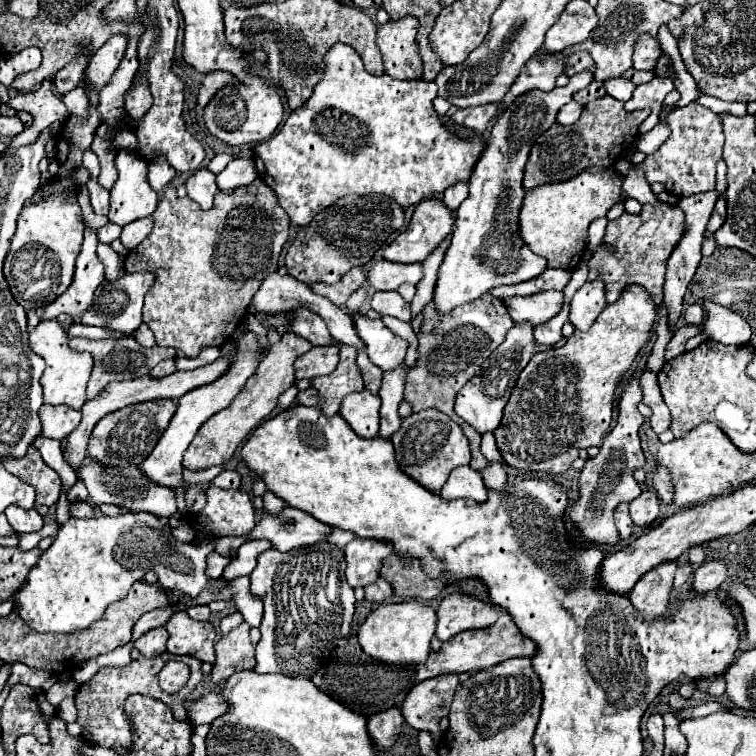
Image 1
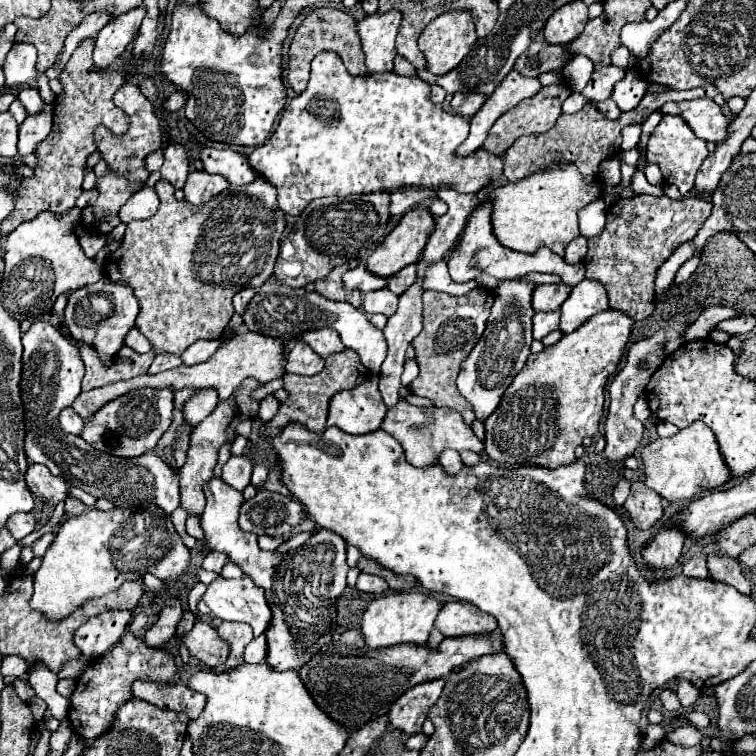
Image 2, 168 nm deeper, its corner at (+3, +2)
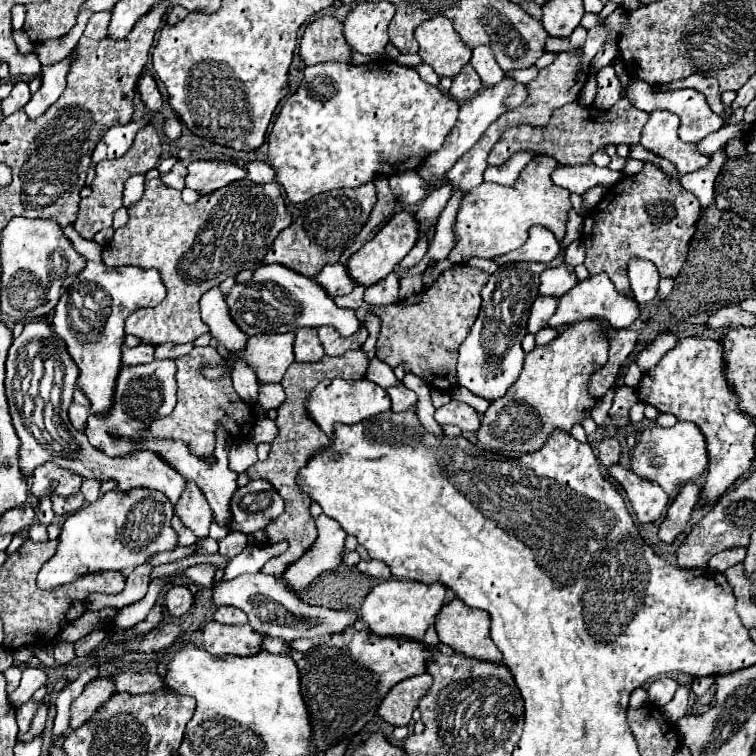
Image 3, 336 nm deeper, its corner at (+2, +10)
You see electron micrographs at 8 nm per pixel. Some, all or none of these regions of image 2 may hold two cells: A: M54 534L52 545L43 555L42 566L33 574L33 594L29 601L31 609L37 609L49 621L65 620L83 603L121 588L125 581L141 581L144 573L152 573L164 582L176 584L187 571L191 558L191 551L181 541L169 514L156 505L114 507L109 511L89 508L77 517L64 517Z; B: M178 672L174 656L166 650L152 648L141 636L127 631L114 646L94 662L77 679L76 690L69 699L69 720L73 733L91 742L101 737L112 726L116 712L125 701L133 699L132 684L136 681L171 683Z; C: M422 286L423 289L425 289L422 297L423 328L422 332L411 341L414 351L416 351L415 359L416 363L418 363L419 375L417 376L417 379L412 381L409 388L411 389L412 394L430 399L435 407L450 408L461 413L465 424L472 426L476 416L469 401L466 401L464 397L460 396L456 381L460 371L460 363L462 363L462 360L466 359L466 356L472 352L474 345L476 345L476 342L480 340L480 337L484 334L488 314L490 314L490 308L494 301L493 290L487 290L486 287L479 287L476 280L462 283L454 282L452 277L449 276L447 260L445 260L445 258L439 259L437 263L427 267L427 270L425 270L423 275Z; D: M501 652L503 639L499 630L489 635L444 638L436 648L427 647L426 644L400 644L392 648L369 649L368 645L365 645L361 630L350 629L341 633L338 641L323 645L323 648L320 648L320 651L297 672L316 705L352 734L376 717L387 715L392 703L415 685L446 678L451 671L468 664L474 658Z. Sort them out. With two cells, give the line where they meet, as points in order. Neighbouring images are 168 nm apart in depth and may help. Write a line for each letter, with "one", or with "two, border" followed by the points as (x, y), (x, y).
A: one
B: one
C: two, border (477, 286), (463, 295), (451, 295), (433, 289), (425, 290)
D: one

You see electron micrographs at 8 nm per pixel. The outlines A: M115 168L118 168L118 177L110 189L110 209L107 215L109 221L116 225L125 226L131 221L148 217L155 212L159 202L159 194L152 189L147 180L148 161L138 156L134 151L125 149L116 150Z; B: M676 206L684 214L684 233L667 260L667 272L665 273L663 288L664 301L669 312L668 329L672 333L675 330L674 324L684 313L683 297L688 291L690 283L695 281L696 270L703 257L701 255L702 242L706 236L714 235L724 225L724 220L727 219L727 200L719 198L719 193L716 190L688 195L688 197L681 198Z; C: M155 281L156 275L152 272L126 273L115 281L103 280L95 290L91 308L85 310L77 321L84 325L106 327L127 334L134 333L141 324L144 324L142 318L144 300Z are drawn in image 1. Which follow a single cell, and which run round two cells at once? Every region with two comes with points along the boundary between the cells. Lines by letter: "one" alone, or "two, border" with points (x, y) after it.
A: one
B: two, border (718, 197), (708, 218), (705, 229), (706, 235)
C: one

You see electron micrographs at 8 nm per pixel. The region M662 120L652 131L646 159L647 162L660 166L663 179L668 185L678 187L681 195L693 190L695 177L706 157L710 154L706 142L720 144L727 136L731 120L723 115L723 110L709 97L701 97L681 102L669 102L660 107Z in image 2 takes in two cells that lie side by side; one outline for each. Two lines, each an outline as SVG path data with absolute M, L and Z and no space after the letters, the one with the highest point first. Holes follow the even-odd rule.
M701 97L681 102L669 102L660 107L662 115L679 115L690 126L696 137L704 142L720 144L727 136L731 120L723 115L723 110L709 97Z
M664 115L652 131L648 141L647 162L660 166L663 179L668 185L678 187L681 195L693 190L695 177L706 157L710 154L706 142L696 137L690 126L679 115Z

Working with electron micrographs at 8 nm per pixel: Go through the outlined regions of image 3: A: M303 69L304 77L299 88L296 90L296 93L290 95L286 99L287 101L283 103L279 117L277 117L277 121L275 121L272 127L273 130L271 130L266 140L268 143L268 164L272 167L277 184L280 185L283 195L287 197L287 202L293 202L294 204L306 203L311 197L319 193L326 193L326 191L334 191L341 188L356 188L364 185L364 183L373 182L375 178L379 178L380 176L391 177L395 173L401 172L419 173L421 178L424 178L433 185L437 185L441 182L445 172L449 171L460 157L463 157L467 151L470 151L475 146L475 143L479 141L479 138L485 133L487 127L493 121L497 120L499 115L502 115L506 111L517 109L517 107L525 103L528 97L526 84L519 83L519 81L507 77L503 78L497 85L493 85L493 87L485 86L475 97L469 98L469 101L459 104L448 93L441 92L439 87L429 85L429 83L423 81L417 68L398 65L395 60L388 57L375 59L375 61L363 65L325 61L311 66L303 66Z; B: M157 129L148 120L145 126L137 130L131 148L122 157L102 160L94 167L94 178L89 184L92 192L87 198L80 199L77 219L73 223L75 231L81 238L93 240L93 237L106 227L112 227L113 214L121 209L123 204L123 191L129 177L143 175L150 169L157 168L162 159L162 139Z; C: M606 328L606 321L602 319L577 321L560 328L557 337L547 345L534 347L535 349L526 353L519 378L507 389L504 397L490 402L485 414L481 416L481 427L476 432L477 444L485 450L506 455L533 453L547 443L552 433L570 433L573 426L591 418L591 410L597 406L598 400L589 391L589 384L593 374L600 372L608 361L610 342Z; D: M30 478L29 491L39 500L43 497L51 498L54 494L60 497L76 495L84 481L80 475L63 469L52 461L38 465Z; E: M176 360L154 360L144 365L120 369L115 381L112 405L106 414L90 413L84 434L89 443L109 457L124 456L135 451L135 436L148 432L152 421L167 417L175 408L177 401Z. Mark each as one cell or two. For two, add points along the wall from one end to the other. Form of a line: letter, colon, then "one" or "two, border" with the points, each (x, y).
A: two, border (460, 104), (459, 115), (444, 138), (443, 144), (416, 171)
B: one
C: one
D: one
E: one

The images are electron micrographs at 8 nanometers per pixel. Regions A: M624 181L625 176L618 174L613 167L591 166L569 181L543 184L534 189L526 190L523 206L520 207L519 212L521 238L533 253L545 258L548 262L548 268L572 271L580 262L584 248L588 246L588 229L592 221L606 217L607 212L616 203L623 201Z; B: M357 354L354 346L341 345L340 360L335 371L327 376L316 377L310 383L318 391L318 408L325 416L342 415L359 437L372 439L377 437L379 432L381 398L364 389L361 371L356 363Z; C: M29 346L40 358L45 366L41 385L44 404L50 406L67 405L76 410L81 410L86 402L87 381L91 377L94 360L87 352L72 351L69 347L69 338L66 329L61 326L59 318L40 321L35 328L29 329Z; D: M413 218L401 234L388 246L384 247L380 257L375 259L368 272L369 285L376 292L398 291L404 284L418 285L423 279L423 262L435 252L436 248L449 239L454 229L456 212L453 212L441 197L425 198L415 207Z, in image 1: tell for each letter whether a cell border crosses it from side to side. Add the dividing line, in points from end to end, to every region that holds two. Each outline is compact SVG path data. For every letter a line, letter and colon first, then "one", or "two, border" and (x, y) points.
A: one
B: two, border (363, 387), (360, 391), (351, 392), (340, 403), (338, 413)
C: one
D: two, border (380, 257), (393, 262), (422, 262)

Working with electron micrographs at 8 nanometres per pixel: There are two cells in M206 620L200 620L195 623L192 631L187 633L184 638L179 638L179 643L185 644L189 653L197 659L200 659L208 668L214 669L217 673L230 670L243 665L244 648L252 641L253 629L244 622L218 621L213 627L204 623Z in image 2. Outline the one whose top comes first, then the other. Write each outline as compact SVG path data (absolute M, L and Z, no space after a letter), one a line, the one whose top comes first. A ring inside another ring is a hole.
M204 621L195 623L192 631L178 640L187 646L192 656L214 669L228 659L230 648L228 642L218 636L216 625L210 627Z
M218 621L217 625L218 636L224 641L227 641L230 648L230 654L223 664L217 665L214 670L217 673L230 670L243 665L244 648L252 641L254 634L253 629L244 622Z

